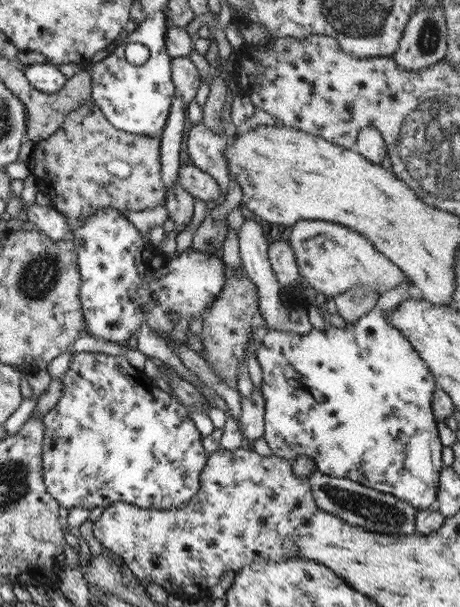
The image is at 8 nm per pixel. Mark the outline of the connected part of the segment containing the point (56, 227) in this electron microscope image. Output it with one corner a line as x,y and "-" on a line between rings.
19,197
19,200
22,202
21,210
25,212
27,220
35,224
37,230
46,234
49,240
59,242
71,237
71,234
68,232
67,219
61,216
56,209
36,205
35,203
27,206
21,197

